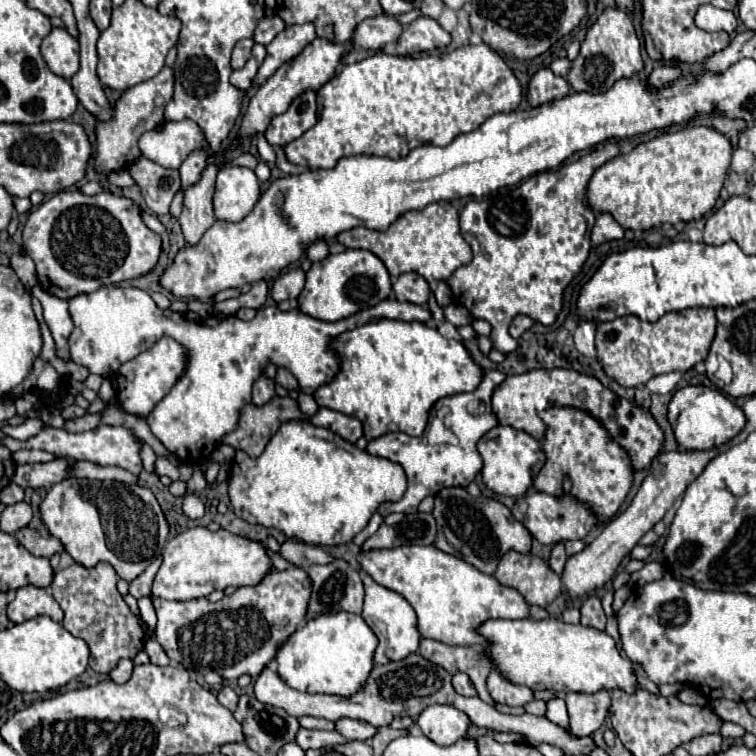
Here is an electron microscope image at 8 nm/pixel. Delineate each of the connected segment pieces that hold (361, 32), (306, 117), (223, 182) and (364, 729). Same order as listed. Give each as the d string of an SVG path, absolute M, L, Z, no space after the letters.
M381 14L375 18L367 18L357 24L353 32L353 46L365 48L365 50L381 50L389 42L397 42L401 34L401 24L397 18Z
M305 90L299 94L287 112L275 116L265 130L265 138L271 146L285 146L297 140L303 132L317 124L317 92Z
M227 166L217 174L213 196L215 216L227 222L243 220L261 196L261 186L251 168Z
M341 718L335 724L337 724L337 732L343 734L347 740L371 740L371 736L375 736L375 732L377 732L375 726L371 726L363 720Z

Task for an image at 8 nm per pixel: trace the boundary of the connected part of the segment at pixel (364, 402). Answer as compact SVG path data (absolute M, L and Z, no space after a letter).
M377 320L355 330L341 334L333 340L331 348L341 356L341 370L333 382L315 390L313 398L319 406L343 412L347 416L357 416L363 422L365 438L375 440L387 432L405 432L409 436L423 436L431 406L445 398L461 392L473 392L483 380L483 368L473 360L463 342L449 340L441 336L435 328L423 322L401 322L401 320Z

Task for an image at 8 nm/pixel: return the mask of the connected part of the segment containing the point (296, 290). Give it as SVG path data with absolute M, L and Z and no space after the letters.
M295 268L295 270L287 270L283 272L275 282L273 282L273 288L271 288L271 296L275 302L281 302L281 300L289 300L289 298L297 298L301 294L305 286L305 272Z

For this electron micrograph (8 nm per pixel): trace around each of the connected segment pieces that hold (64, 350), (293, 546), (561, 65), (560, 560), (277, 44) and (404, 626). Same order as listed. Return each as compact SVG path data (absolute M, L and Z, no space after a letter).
M35 286L31 288L31 294L41 302L43 306L43 318L53 334L53 340L57 344L57 354L63 358L63 360L69 360L69 346L67 346L67 340L69 340L69 334L73 330L73 320L67 312L67 300L61 300L57 296L51 296L47 292L43 292L41 286Z
M291 540L281 544L279 554L285 560L289 560L289 562L301 566L301 568L307 568L311 564L329 564L331 560L335 560L321 546L311 546L311 544L305 544L305 542L291 542Z
M555 58L549 68L559 76L567 76L567 72L571 70L571 60L569 58Z
M559 542L559 544L555 544L555 548L553 548L553 552L551 552L549 566L551 566L551 568L557 572L557 574L561 574L561 572L563 572L563 568L565 568L565 562L567 562L565 546Z
M313 24L289 26L275 36L275 40L267 46L267 58L259 66L259 72L253 80L253 86L261 86L267 78L271 78L287 60L293 60L303 52L303 48L317 38Z
M361 572L363 584L365 584L365 606L363 606L363 620L369 624L369 628L377 634L379 646L375 652L375 664L389 664L395 660L403 660L409 654L419 650L419 630L417 630L417 616L411 604L397 592L383 588L381 584L375 584L367 572Z

